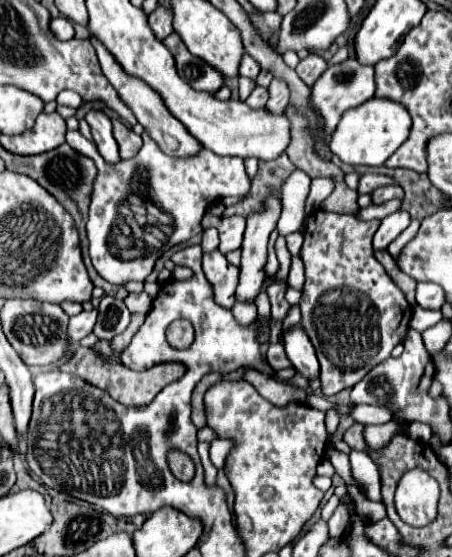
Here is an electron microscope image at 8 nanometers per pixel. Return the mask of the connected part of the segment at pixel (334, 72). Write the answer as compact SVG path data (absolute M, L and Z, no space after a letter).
M347 58L341 64L329 66L319 80L313 84L311 88L311 102L315 108L319 108L323 120L325 120L325 130L327 130L327 142L329 136L333 132L333 128L337 126L341 114L353 106L359 106L363 102L367 102L369 98L373 98L375 92L375 80L373 80L373 66L363 66L359 64L355 58Z

